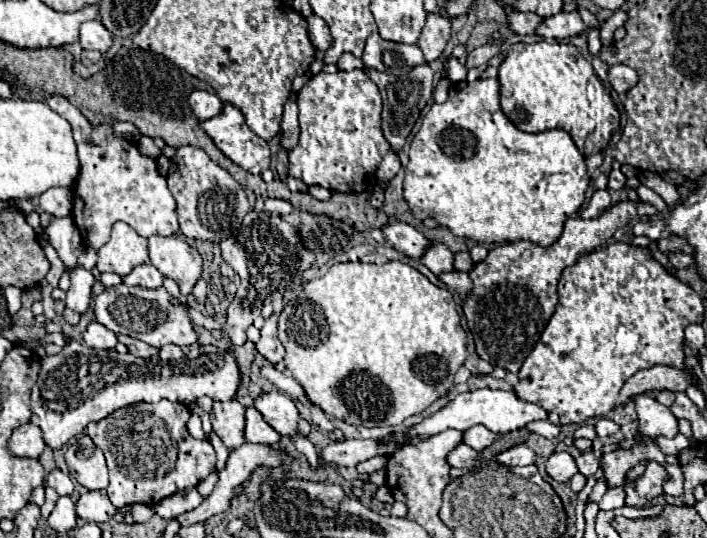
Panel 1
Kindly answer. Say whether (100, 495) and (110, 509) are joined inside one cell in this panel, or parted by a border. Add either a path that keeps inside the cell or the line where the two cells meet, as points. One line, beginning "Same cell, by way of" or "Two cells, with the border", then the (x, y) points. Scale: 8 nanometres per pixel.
Same cell, by way of (104, 502)

